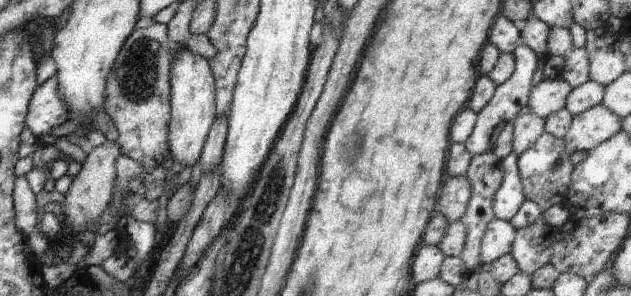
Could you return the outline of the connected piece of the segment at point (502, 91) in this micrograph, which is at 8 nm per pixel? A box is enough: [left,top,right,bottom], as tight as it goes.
[464,39,537,157]

